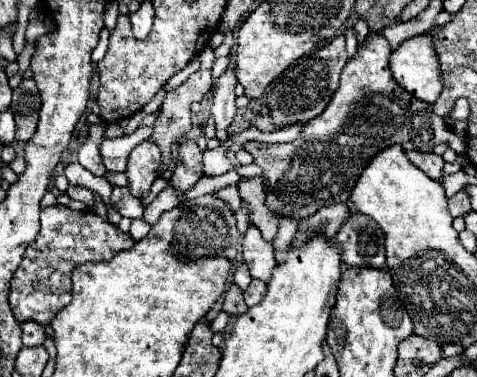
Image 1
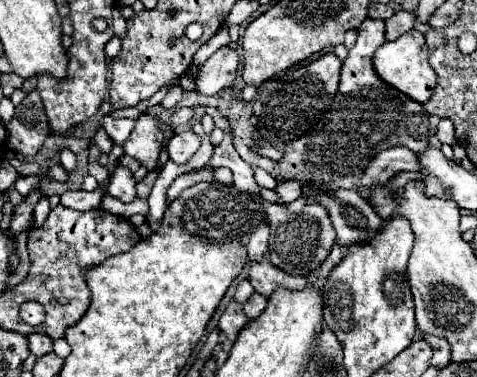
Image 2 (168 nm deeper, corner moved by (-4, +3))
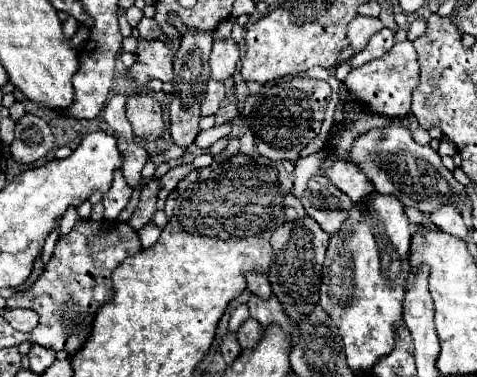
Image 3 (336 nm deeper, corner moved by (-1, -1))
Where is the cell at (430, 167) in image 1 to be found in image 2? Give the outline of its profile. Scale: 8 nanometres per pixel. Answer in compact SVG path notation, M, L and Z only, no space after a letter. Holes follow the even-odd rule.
M390 148L386 152L378 152L378 156L374 156L374 160L370 160L370 164L366 166L366 172L362 172L362 180L360 184L366 188L372 186L382 186L386 184L394 174L398 172L418 172L420 170L420 162L414 156L414 152L410 148Z

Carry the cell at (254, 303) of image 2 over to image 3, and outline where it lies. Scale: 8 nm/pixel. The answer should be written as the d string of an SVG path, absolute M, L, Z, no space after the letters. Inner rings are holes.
M247 318L237 332L237 340L243 348L253 348L253 344L259 340L263 328L259 326L259 322L255 322L255 318Z

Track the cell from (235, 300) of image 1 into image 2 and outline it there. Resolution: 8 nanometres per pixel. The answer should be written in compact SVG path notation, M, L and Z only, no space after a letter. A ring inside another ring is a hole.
M232 300L228 304L228 308L224 310L224 314L222 314L218 328L220 328L220 332L226 334L226 338L230 342L234 342L236 336L238 336L238 332L246 326L246 322L248 322L248 318L242 312L242 304L238 304L236 300Z

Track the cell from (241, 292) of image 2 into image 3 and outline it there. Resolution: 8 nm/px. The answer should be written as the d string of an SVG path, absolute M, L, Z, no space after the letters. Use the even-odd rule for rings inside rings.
M239 304L233 312L231 312L231 318L229 318L229 328L233 328L233 332L237 332L239 324L249 316L249 310L247 310L247 304Z

